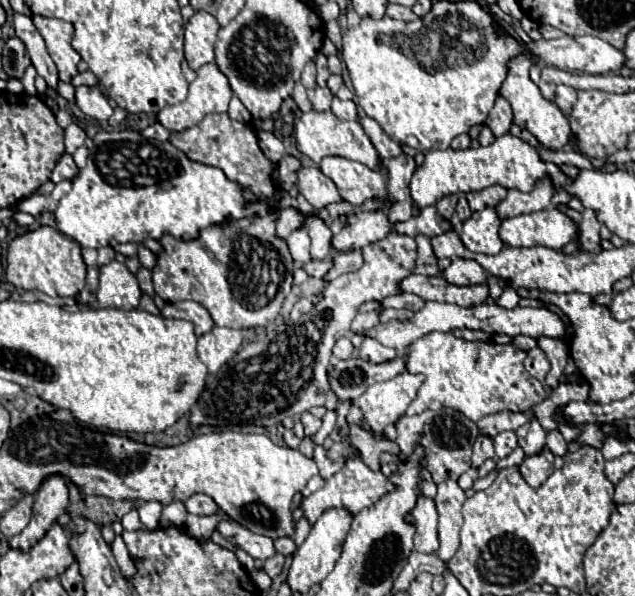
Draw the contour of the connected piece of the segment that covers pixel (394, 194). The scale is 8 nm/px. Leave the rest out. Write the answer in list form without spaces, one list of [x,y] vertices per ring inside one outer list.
[[[400,155],[384,161],[388,169],[388,209],[386,217],[392,221],[402,221],[412,215],[412,197],[410,197],[410,179],[416,171],[416,163],[408,155]]]

